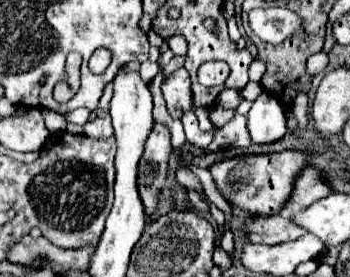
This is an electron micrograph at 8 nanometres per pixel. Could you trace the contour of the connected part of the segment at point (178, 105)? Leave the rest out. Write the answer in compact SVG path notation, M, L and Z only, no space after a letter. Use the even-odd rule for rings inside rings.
M184 68L172 72L162 80L163 97L168 113L174 119L180 119L183 113L193 109L192 93L190 92L190 76Z

